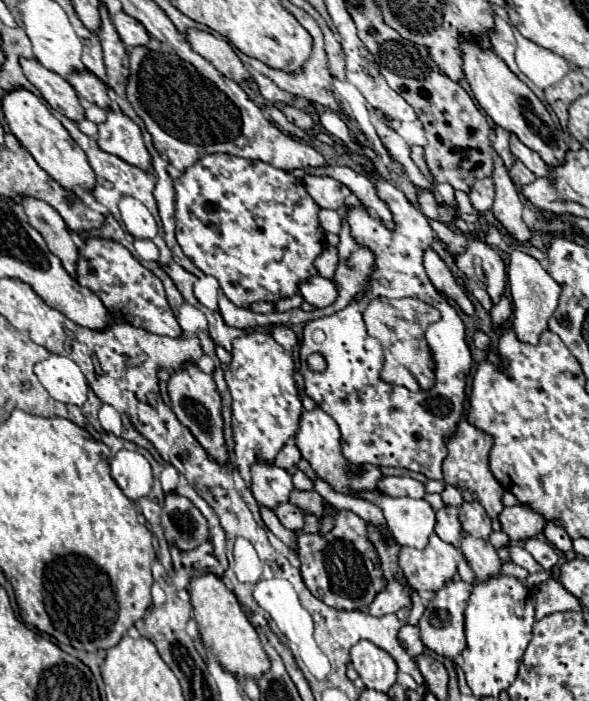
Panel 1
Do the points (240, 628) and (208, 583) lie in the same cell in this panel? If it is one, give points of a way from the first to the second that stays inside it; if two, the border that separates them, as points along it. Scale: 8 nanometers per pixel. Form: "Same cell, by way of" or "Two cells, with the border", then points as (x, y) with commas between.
Same cell, by way of (220, 602)

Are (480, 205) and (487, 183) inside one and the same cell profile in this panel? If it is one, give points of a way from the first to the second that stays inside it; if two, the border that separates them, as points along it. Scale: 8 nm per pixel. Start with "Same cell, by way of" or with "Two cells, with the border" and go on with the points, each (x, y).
Same cell, by way of (484, 193)

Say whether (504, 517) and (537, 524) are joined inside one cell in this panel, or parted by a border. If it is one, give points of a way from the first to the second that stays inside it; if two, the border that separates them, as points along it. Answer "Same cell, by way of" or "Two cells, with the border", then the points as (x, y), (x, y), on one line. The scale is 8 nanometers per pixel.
Same cell, by way of (519, 529)

